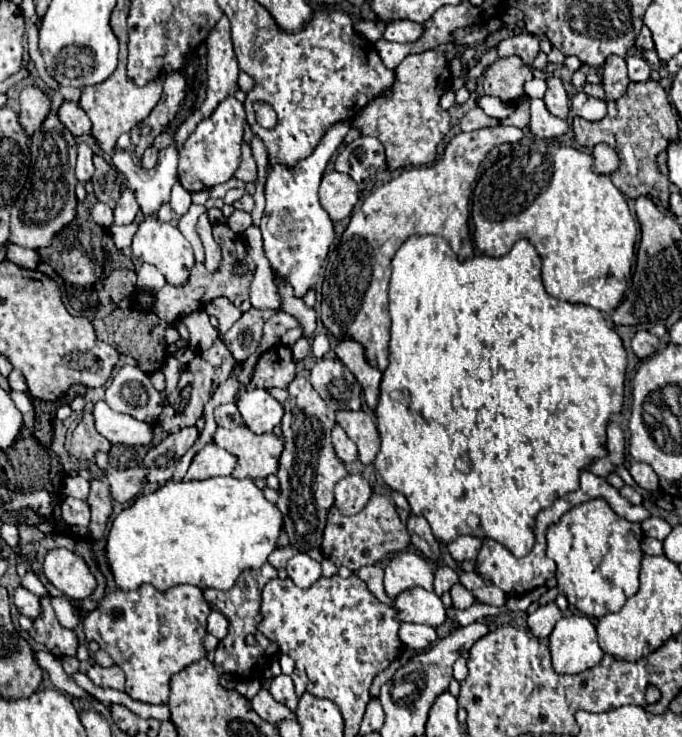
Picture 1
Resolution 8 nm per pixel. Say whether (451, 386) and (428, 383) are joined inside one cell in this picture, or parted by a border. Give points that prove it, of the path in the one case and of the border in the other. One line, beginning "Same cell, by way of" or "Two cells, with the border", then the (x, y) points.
Same cell, by way of (439, 385)

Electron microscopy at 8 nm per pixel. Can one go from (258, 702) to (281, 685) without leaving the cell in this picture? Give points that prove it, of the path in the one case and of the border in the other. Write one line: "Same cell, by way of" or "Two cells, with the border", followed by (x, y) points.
Two cells, with the border (268, 688), (270, 694), (274, 697), (274, 700), (276, 700), (276, 702), (279, 702), (281, 705), (287, 706), (291, 711), (295, 711)

